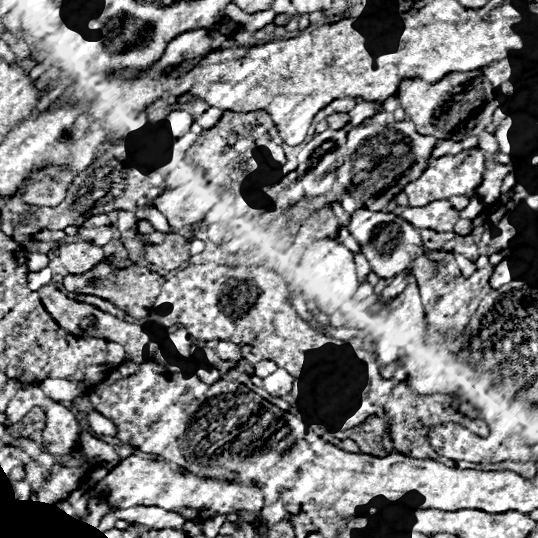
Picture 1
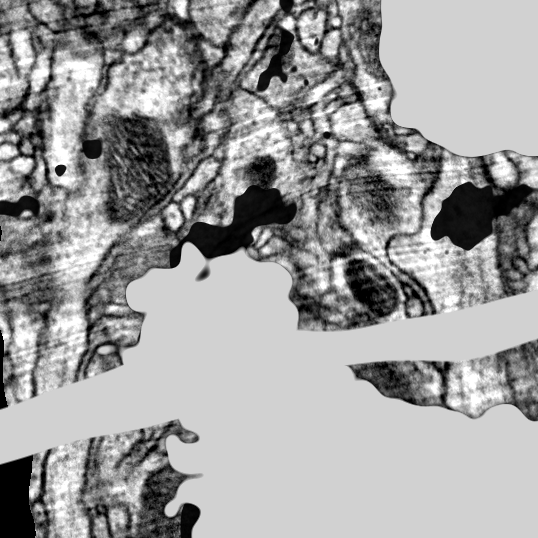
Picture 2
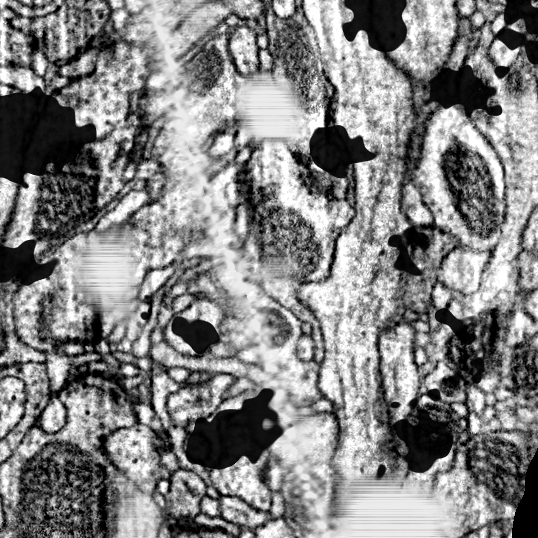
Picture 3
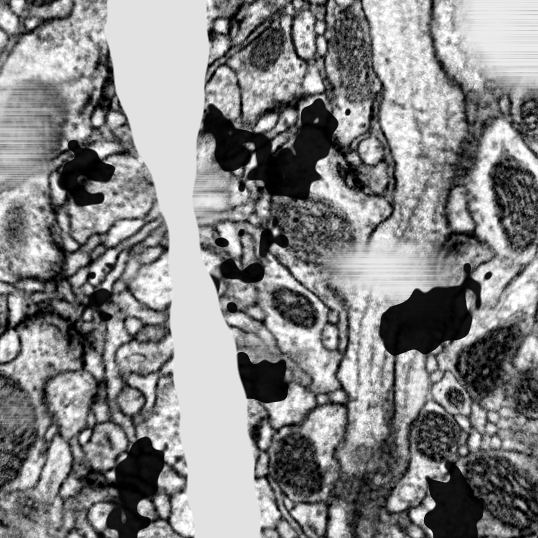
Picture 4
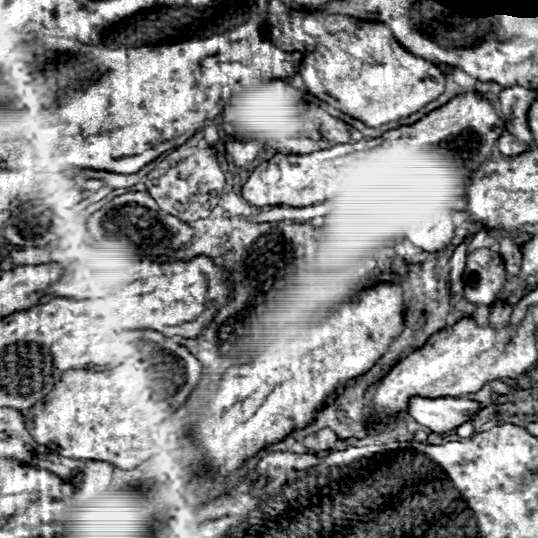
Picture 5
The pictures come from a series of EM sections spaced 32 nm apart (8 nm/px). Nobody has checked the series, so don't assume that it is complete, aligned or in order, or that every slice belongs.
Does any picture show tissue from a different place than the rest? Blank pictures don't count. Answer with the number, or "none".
5

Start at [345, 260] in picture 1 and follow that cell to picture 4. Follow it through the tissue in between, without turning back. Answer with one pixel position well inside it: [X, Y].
[162, 285]

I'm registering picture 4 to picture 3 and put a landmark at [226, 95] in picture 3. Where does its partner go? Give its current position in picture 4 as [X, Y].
[282, 75]

